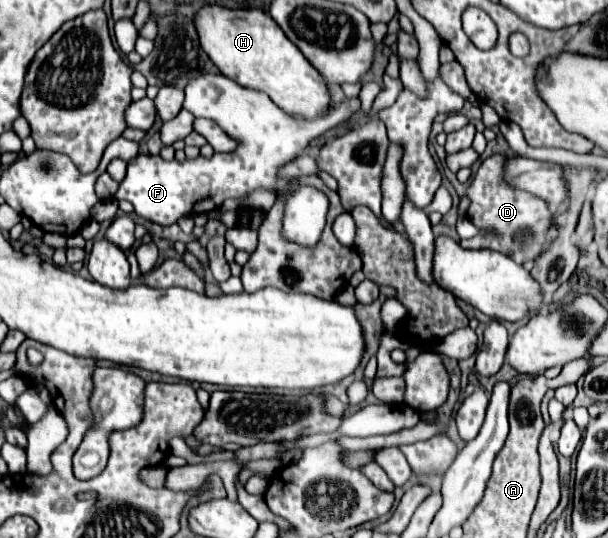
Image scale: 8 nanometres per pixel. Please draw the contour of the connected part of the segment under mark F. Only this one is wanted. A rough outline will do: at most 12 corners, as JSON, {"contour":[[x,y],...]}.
{"contour":[[216,73],[184,109],[238,141],[210,159],[138,155],[116,199],[172,225],[258,187],[360,111],[346,99],[296,119],[268,95]]}

